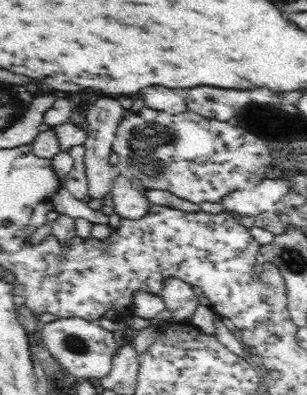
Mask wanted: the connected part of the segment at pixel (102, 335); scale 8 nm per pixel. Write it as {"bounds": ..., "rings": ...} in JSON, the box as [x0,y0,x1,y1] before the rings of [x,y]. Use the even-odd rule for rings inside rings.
{"bounds":[38,318,117,379],"rings":[[[63,318],[40,324],[38,328],[44,347],[69,374],[69,378],[101,379],[110,372],[113,356],[116,355],[117,343],[113,332],[105,330],[99,323],[81,318]]]}

